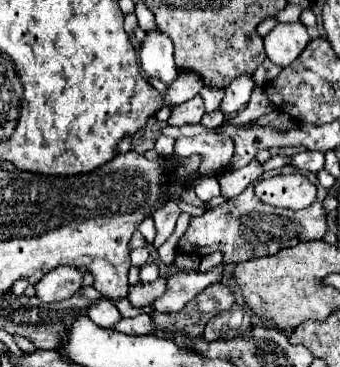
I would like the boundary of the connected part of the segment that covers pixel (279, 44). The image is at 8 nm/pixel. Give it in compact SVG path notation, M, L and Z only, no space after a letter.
M301 22L277 24L265 36L265 52L275 66L287 68L299 58L307 42L309 42L309 34Z

